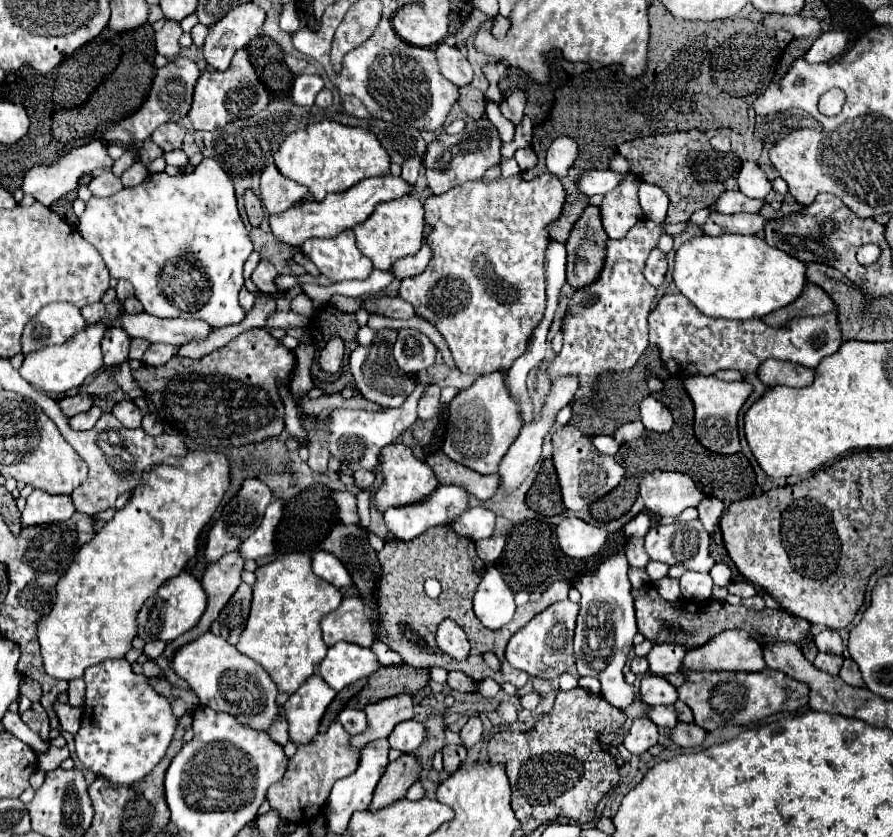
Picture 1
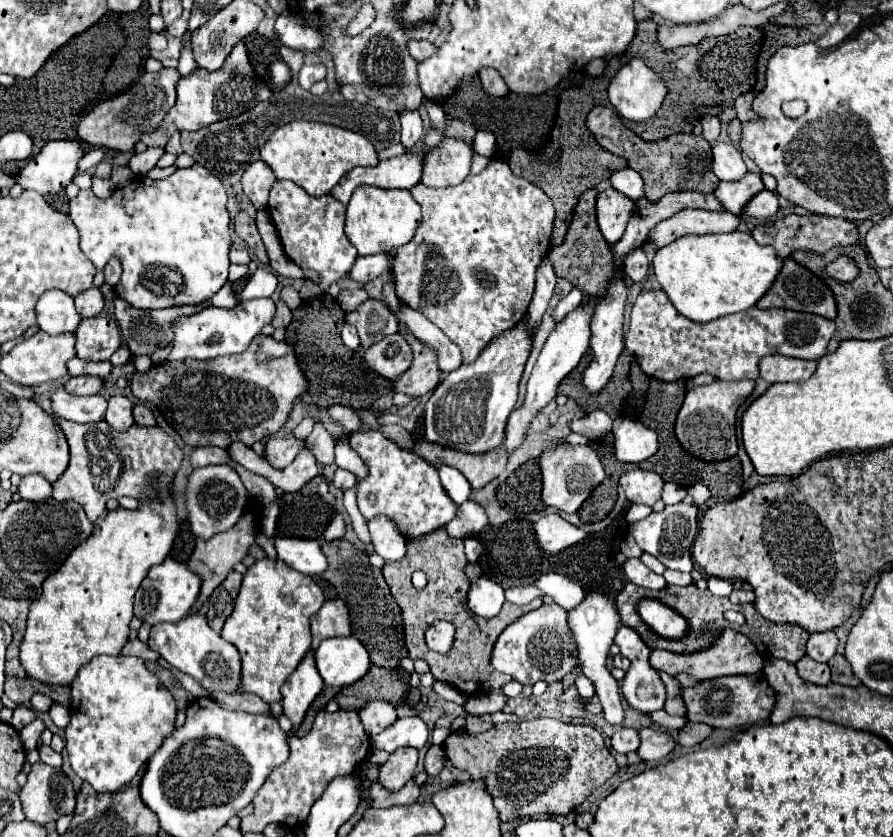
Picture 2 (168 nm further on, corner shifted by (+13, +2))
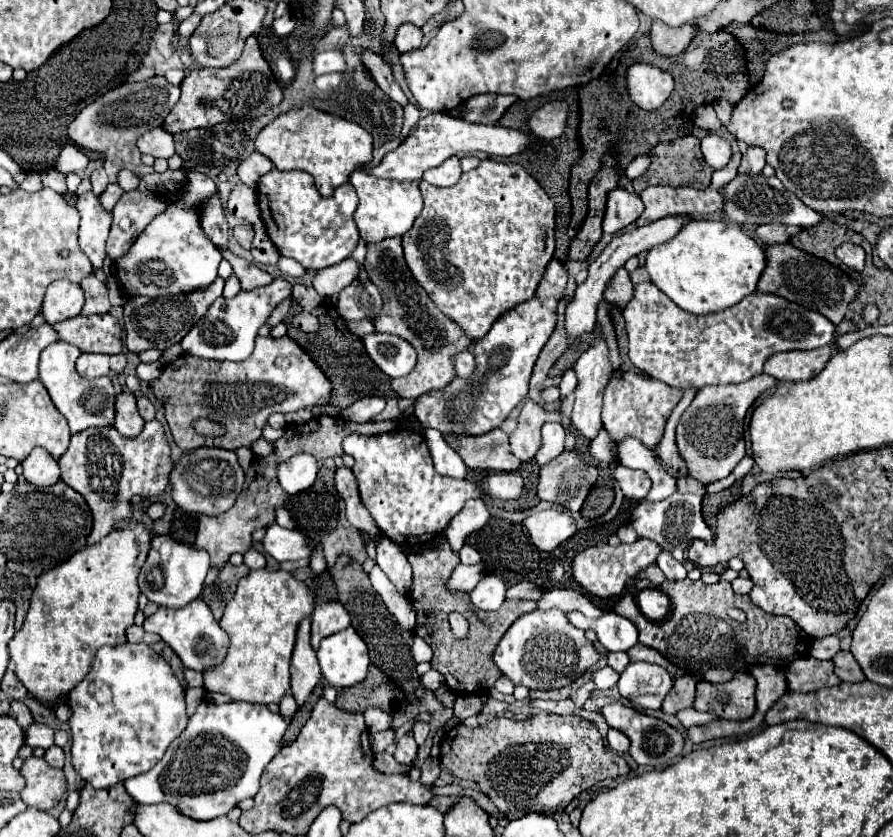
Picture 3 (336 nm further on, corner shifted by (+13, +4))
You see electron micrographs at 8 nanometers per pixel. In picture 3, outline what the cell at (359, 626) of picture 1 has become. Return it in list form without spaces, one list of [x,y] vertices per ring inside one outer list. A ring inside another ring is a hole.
[[[339,601],[317,605],[311,619],[313,619],[313,625],[311,625],[311,645],[313,645],[313,649],[319,647],[319,641],[323,637],[329,637],[329,635],[333,635],[333,633],[351,625],[349,613],[345,611],[345,607]]]

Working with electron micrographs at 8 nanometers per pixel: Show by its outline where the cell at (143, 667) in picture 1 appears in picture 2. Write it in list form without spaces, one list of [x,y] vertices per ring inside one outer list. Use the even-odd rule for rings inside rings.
[[[139,639],[129,641],[129,643],[123,647],[121,655],[135,655],[135,657],[141,657],[143,661],[157,661],[157,659],[159,659],[159,655],[153,653],[153,651],[151,651],[145,643],[141,643]]]

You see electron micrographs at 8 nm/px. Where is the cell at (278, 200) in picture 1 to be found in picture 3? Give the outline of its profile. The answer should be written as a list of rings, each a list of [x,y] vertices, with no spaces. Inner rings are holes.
[[[253,151],[251,157],[247,157],[247,159],[243,159],[243,161],[239,163],[237,175],[239,175],[239,179],[241,179],[245,185],[249,185],[249,187],[255,189],[257,183],[259,183],[259,177],[265,175],[265,173],[269,173],[271,169],[273,169],[273,163],[271,163],[265,155]]]

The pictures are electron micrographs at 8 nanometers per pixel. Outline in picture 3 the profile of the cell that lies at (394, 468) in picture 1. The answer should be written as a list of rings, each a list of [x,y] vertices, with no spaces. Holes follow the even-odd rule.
[[[395,429],[383,435],[349,435],[343,441],[343,449],[355,459],[353,473],[359,481],[363,505],[371,513],[381,533],[401,546],[434,538],[463,509],[467,499],[485,495],[507,501],[517,499],[523,493],[523,479],[519,473],[489,473],[481,485],[435,473],[425,437],[407,429]]]

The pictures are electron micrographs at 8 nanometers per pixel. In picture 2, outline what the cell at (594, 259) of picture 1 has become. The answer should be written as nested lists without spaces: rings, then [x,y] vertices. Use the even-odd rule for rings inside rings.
[[[587,189],[579,197],[579,203],[575,207],[575,215],[573,215],[571,225],[567,229],[565,241],[561,245],[557,245],[557,247],[551,247],[551,251],[549,251],[549,259],[553,263],[555,275],[571,281],[573,287],[581,289],[589,297],[603,295],[605,285],[609,283],[609,279],[613,275],[613,255],[611,255],[609,245],[607,245],[607,241],[603,239],[603,235],[601,235],[601,231],[597,227],[595,197],[597,197],[597,191],[593,191],[593,189]]]

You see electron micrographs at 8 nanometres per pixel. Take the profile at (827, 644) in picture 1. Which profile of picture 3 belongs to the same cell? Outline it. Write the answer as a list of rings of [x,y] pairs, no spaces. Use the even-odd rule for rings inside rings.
[[[829,635],[825,639],[819,639],[819,641],[813,641],[811,643],[811,655],[817,657],[817,659],[833,659],[837,653],[839,653],[839,639],[837,635]]]

